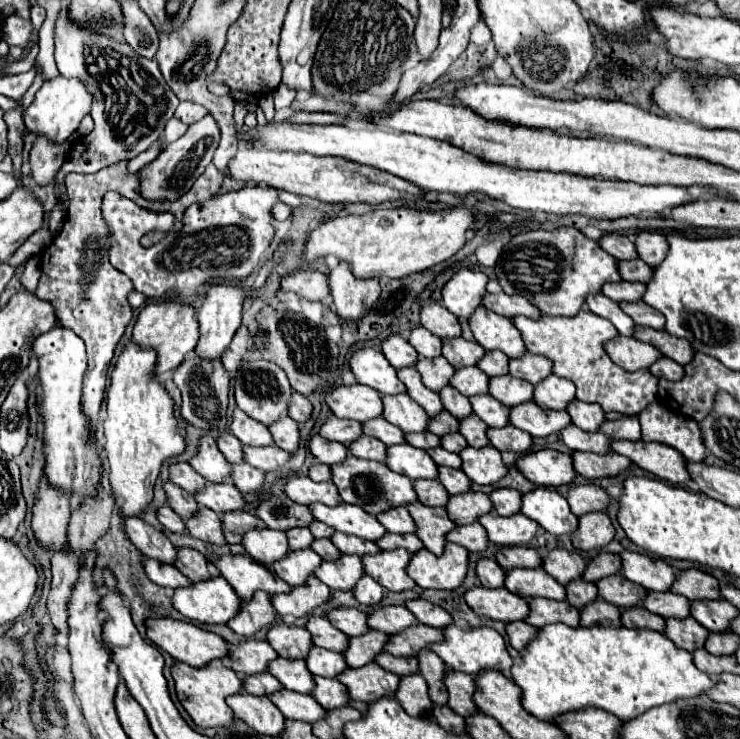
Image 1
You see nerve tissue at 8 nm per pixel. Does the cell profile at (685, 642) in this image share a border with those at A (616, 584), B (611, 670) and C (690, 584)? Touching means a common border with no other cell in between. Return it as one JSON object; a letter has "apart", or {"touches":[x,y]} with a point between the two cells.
{"A":"apart","B":{"touches":[675,644]},"C":"apart"}

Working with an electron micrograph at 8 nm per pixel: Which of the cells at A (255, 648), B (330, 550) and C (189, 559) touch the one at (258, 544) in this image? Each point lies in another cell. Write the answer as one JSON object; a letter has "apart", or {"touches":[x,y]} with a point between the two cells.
{"A":"apart","B":"apart","C":"apart"}

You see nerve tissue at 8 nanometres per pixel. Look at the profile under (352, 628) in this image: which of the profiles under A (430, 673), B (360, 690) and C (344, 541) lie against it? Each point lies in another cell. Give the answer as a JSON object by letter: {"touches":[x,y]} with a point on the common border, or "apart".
{"A":"apart","B":"apart","C":"apart"}

